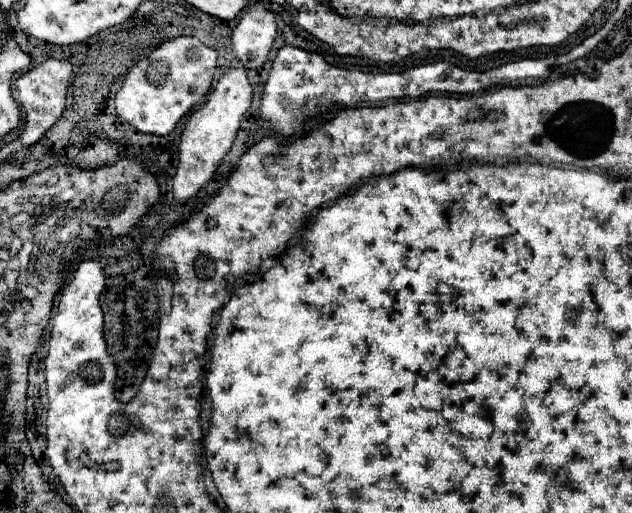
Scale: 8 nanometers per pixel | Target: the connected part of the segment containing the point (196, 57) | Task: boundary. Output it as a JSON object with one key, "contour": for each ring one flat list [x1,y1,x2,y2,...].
{"contour":[[180,36,180,38,164,40,158,48,150,52,148,58,140,60,136,66,130,68,120,92,116,94,116,112,138,132,166,136,168,132,174,130,174,126,182,120,182,116,186,116,196,104,204,102,204,96,212,86,214,70,216,70,216,50,204,46,198,38]]}

